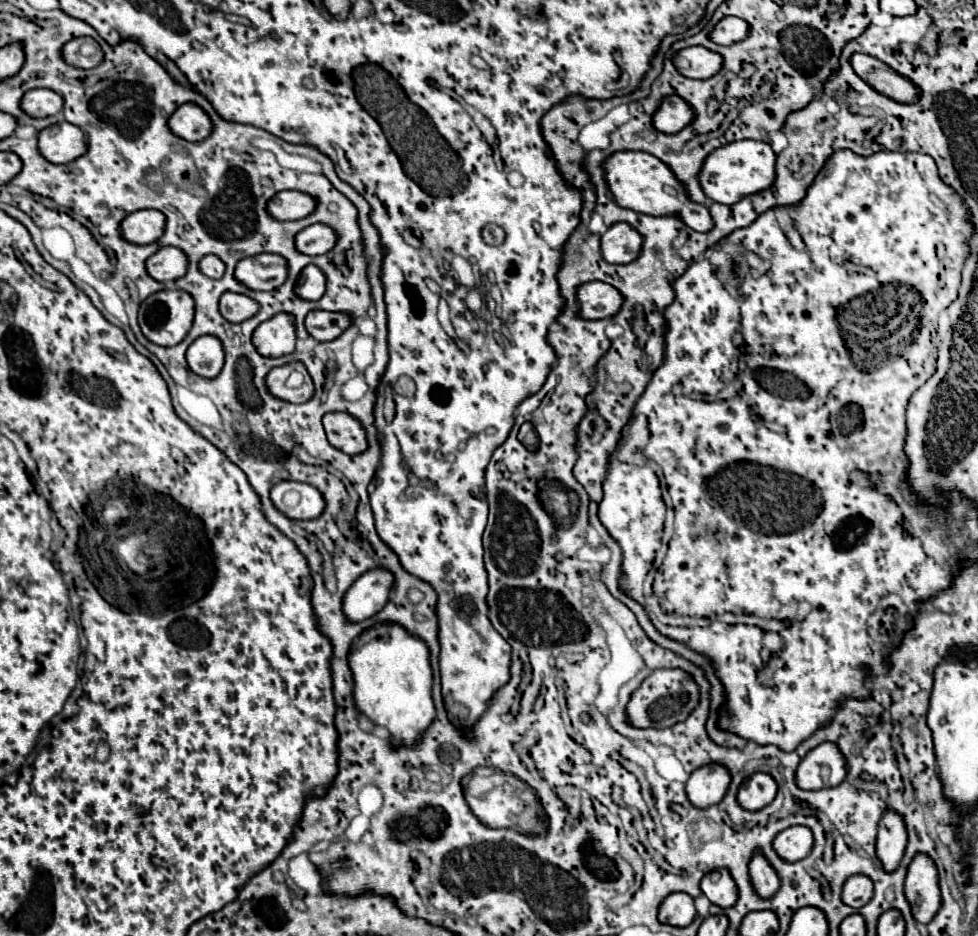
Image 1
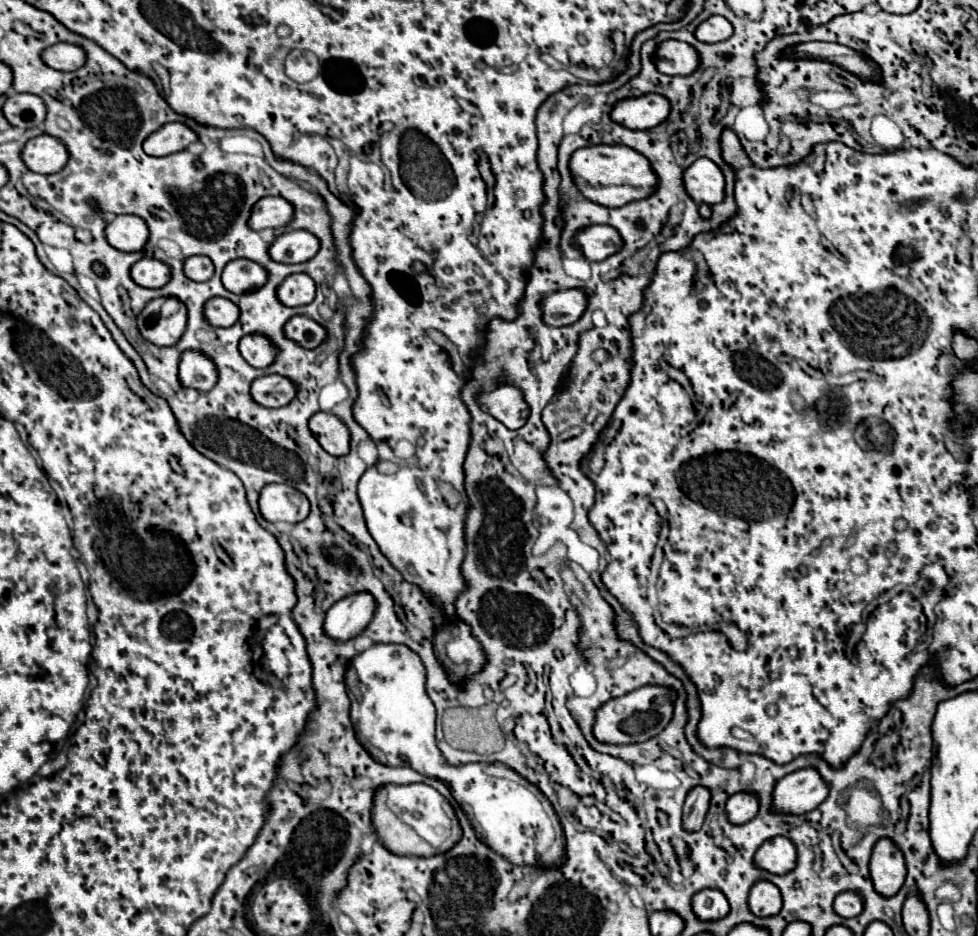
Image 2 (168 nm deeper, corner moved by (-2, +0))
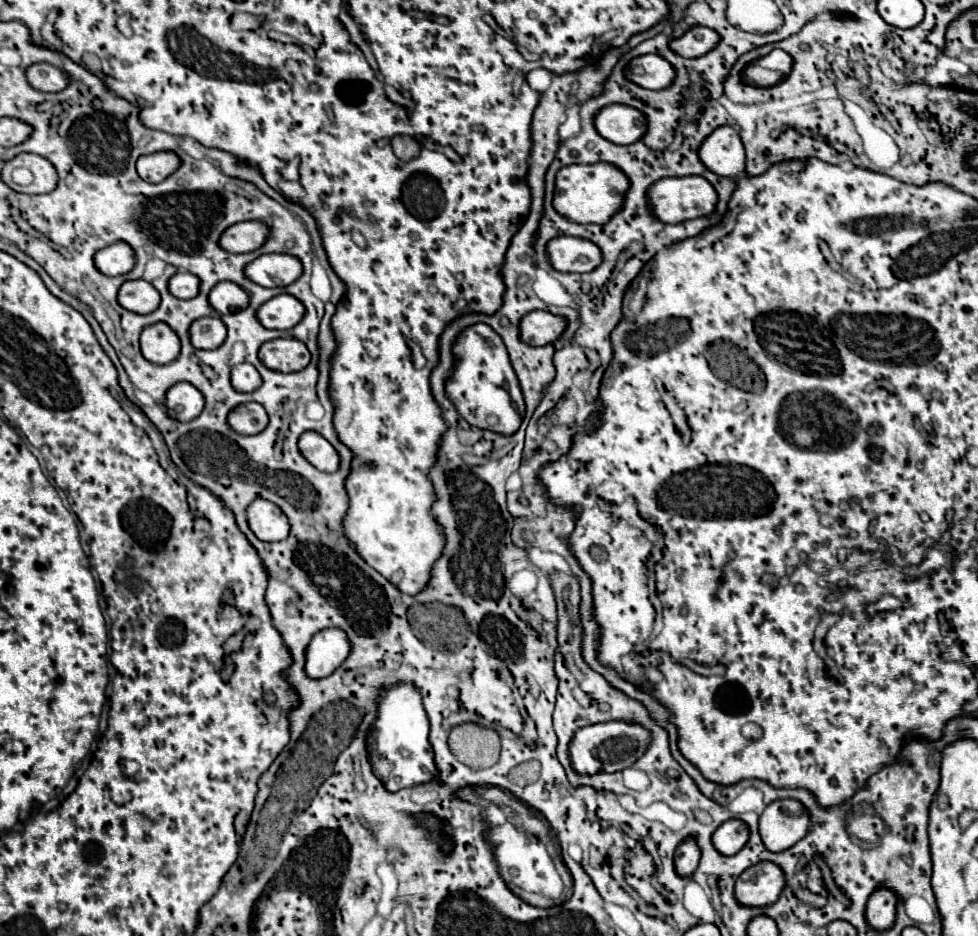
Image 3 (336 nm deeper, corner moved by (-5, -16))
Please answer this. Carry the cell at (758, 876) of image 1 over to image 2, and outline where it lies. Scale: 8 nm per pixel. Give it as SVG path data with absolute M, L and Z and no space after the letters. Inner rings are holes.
M766 880L756 882L750 890L748 906L754 916L764 916L764 918L776 916L776 912L780 912L780 908L782 908L780 890Z

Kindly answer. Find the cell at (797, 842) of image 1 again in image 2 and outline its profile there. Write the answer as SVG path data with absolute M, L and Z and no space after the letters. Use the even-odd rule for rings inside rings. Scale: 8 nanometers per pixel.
M776 836L772 840L766 840L756 856L754 856L754 864L770 874L786 874L790 870L794 870L796 866L796 848L794 844L784 838L784 836Z

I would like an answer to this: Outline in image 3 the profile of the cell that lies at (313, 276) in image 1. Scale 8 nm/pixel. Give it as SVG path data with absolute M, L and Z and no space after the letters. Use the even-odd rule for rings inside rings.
M279 294L267 300L259 310L257 318L265 328L289 330L297 326L305 316L305 306L291 294Z

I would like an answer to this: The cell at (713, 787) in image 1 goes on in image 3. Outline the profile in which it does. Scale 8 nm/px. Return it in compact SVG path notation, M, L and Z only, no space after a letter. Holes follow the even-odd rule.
M687 836L675 852L675 868L681 876L691 876L699 864L701 850L697 846L697 840L693 836Z

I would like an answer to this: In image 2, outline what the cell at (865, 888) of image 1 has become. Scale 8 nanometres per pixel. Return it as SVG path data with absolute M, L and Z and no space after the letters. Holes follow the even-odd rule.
M842 892L834 900L834 912L842 918L854 918L862 912L862 898L856 892Z

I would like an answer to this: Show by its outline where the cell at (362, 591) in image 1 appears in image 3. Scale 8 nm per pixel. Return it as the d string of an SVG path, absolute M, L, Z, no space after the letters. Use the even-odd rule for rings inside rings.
M327 628L317 632L307 648L307 674L323 678L335 672L351 652L351 642L341 628Z

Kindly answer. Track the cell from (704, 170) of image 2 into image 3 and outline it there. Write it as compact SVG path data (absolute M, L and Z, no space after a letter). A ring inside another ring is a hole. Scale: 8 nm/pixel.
M703 176L663 178L649 188L649 204L661 222L677 224L713 214L717 192Z

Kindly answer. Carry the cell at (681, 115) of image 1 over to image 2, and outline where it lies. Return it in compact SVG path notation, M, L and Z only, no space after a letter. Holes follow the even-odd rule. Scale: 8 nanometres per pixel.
M644 94L638 98L618 100L612 110L612 122L632 128L632 130L650 130L664 122L670 112L670 102L660 94Z

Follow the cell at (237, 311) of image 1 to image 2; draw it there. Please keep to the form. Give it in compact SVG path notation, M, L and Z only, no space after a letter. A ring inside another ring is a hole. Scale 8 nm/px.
M210 298L204 304L204 318L216 328L228 328L238 320L240 310L226 298Z

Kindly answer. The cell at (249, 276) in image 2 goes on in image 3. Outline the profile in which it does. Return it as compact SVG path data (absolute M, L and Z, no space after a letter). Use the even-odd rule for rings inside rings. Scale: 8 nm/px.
M219 282L209 296L211 306L219 312L219 314L231 314L237 310L247 308L249 304L249 294L239 286L239 284L231 284L231 282Z

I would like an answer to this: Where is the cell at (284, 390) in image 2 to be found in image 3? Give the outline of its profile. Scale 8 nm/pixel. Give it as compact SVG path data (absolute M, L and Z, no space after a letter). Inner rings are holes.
M247 402L247 404L239 404L231 412L229 424L231 424L231 428L235 428L235 432L259 434L261 430L267 428L269 416L259 402Z

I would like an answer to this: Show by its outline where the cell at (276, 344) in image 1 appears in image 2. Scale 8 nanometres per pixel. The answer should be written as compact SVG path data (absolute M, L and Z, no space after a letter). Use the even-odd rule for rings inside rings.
M248 334L238 344L244 360L254 368L266 368L276 356L276 348L260 334Z

